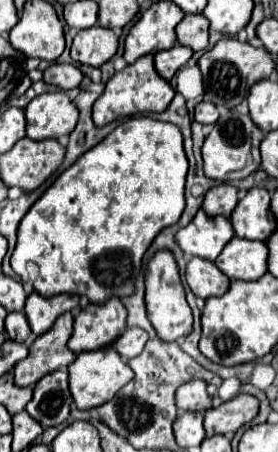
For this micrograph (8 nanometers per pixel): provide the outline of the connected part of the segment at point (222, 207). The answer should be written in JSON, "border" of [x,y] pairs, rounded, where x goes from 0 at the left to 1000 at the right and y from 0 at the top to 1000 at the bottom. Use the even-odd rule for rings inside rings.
{"border":[[[784,407],[741,429],[727,447],[727,465],[748,469],[755,478],[799,473],[820,482],[849,451],[856,451],[856,420],[827,407]]]}

